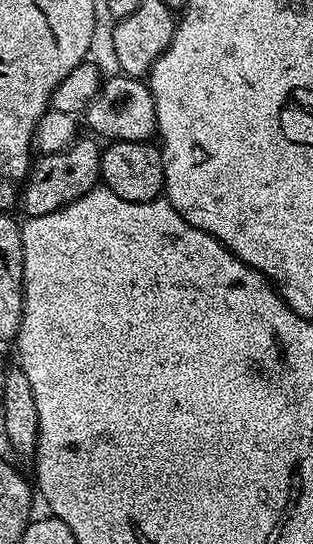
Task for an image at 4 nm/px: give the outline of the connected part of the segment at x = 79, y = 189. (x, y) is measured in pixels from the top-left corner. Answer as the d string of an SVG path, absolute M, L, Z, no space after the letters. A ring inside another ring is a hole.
M91 136L83 137L73 141L70 147L62 151L46 153L35 158L18 198L19 208L24 208L25 218L50 215L97 188L101 180L100 155L102 149L99 144L95 145L97 142Z

